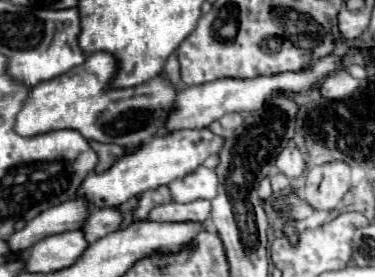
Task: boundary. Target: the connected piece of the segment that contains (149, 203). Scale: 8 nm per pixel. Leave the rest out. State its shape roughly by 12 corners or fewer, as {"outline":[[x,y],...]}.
{"outline":[[167,186],[147,190],[133,210],[135,220],[149,220],[149,212],[171,202]]}

